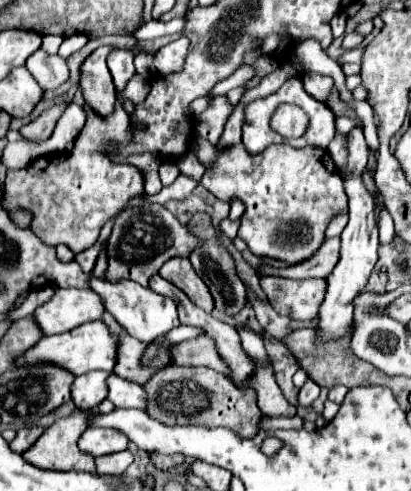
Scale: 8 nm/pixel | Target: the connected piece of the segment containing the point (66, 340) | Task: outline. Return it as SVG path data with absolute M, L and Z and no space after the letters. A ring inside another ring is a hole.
M92 321L92 323L84 323L80 327L76 327L76 331L66 331L60 335L50 335L50 337L42 337L40 343L36 347L32 347L30 351L26 351L18 361L16 367L24 367L28 363L56 363L68 371L72 371L74 375L84 375L88 371L112 371L116 361L118 361L118 341L112 335L112 331L108 329L106 323L100 321Z

